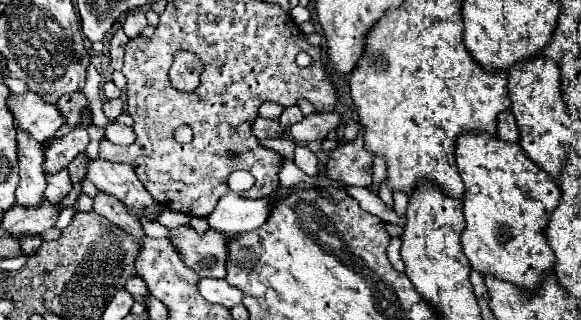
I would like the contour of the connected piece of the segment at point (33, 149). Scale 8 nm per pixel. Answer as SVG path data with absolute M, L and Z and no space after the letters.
M18 131L18 163L20 163L20 185L16 199L22 207L40 207L44 199L44 151L42 145Z

